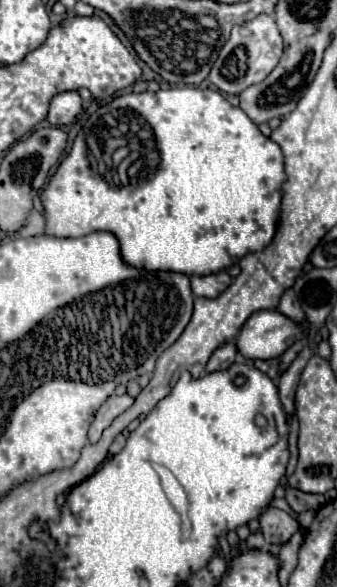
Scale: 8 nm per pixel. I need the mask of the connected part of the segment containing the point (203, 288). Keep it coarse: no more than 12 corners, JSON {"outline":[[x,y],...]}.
{"outline":[[226,271],[192,275],[196,297],[218,297],[232,279]]}

